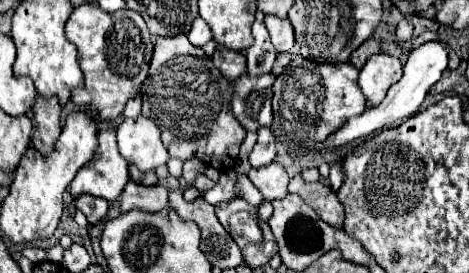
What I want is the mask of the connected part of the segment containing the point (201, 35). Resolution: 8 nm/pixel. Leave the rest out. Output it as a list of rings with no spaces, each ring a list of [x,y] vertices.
[[[197,17],[187,37],[189,37],[189,41],[191,41],[195,47],[203,47],[207,41],[211,41],[211,29],[209,29],[209,25],[207,25],[201,17]]]

